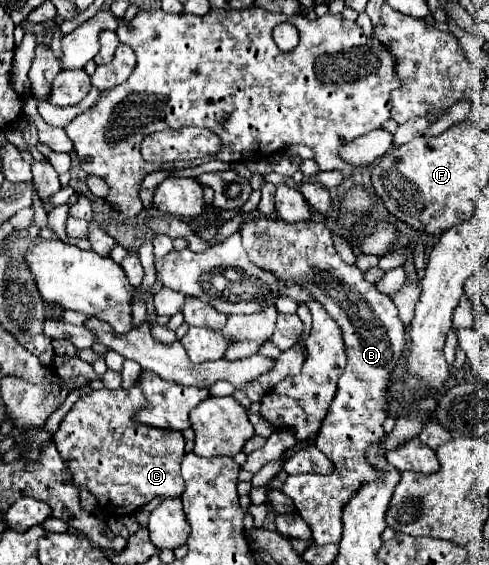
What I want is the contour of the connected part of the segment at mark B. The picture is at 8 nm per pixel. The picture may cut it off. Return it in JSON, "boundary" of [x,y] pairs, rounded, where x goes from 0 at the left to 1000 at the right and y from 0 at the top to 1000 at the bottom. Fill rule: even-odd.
{"boundary":[[[528,384],[503,391],[491,416],[519,469],[560,480],[569,490],[597,494],[613,508],[630,512],[695,575],[703,593],[712,642],[691,674],[691,696],[642,781],[646,791],[683,819],[683,834],[671,841],[589,841],[573,865],[601,887],[613,915],[630,926],[646,965],[695,961],[699,897],[736,858],[773,844],[773,837],[753,823],[744,802],[757,788],[789,773],[781,756],[793,738],[785,724],[789,678],[830,614],[826,575],[818,572],[802,529],[773,519],[769,508],[744,494],[744,483],[732,473],[708,469],[695,458],[679,430],[679,412],[663,395],[585,395],[577,388]]]}

